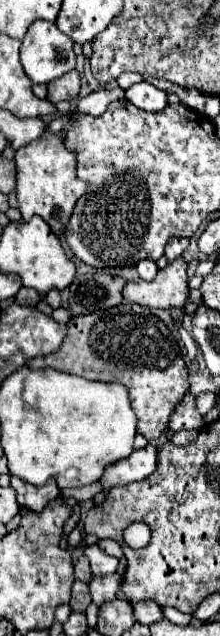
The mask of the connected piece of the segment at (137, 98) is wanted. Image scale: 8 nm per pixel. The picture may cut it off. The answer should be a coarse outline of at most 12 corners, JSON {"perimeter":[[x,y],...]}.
{"perimeter":[[146,81],[126,89],[126,99],[148,112],[168,105],[166,91]]}

